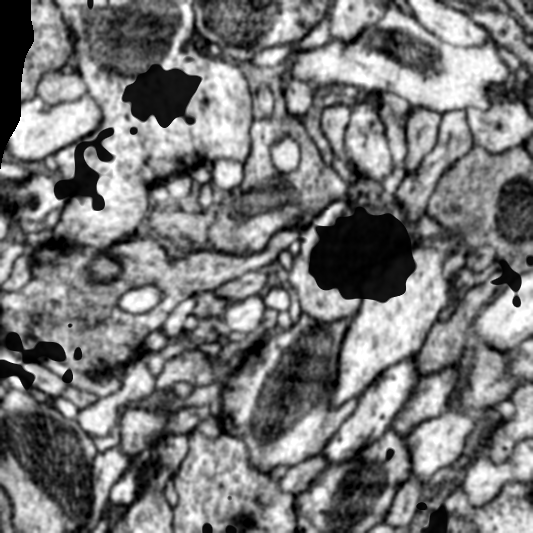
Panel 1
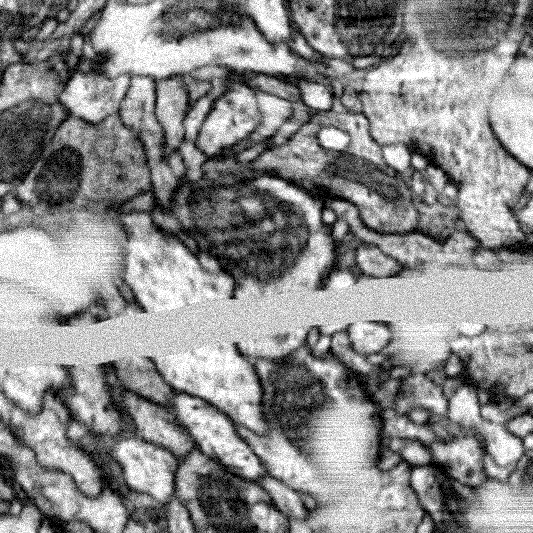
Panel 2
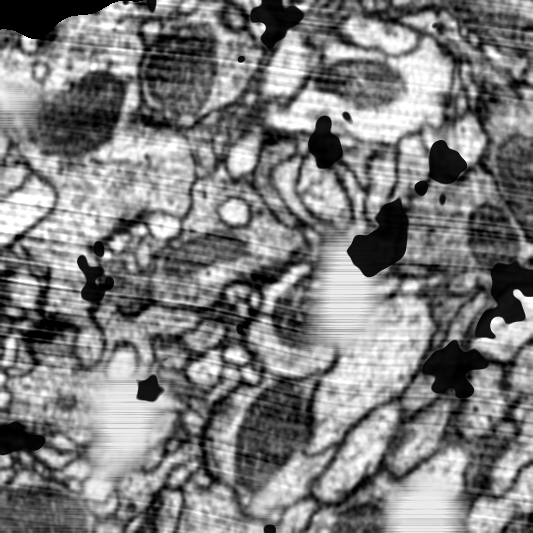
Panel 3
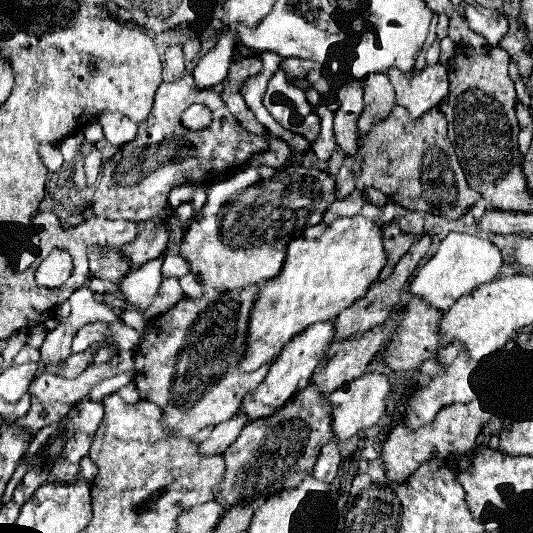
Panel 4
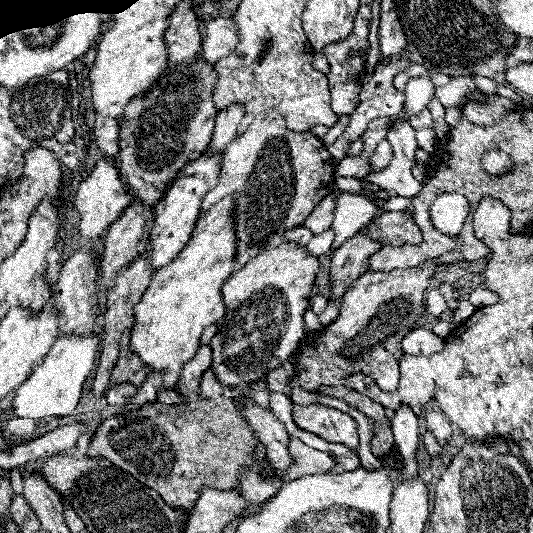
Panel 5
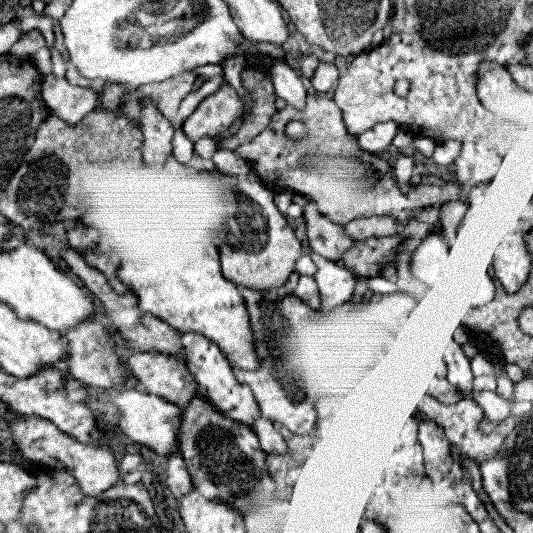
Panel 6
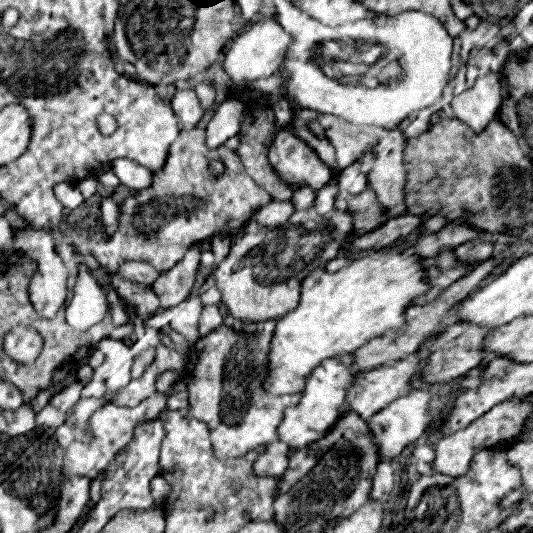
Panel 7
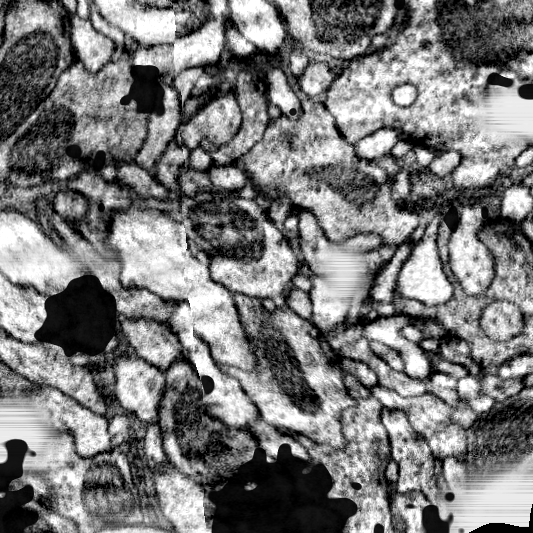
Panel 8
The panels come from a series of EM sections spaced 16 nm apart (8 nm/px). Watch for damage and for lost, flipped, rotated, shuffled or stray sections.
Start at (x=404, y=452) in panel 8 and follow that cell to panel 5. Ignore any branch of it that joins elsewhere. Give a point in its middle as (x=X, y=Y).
(x=347, y=58)

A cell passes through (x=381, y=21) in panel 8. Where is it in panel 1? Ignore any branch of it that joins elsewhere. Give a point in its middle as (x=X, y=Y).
(x=254, y=2)

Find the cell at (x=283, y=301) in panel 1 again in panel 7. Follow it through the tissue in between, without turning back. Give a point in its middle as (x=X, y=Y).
(x=214, y=296)

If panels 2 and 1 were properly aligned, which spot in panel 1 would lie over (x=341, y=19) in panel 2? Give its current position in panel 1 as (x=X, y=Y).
(x=271, y=5)

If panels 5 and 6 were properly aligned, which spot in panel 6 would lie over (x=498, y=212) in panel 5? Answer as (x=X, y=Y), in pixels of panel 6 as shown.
(x=519, y=267)

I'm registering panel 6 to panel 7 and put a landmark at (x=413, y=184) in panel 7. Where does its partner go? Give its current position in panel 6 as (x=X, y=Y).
(x=136, y=162)

